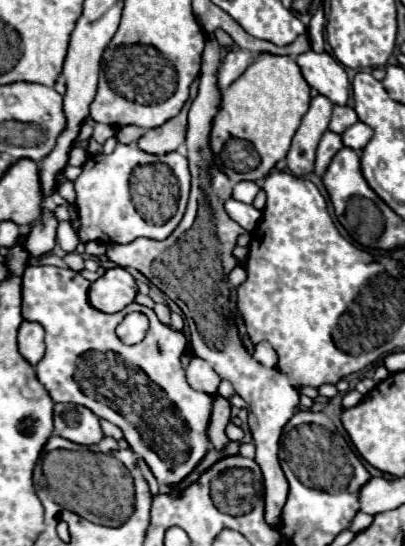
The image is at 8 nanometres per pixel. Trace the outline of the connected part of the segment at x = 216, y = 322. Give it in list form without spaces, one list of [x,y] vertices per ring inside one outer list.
[[[214,33],[206,35],[206,45],[200,57],[200,87],[198,97],[192,101],[188,111],[188,163],[192,173],[192,191],[188,209],[180,225],[164,241],[154,241],[138,237],[126,245],[108,245],[108,259],[120,267],[132,267],[148,277],[160,291],[164,291],[174,303],[180,305],[188,329],[190,329],[190,349],[196,357],[208,361],[212,369],[226,381],[232,383],[234,391],[248,403],[248,427],[256,445],[254,461],[260,465],[266,489],[266,521],[276,527],[280,521],[280,511],[288,497],[288,483],[278,463],[278,445],[284,425],[298,409],[298,391],[290,385],[288,377],[278,369],[268,369],[260,365],[242,345],[238,335],[238,325],[230,309],[230,287],[228,273],[234,267],[244,267],[232,251],[236,247],[236,237],[244,233],[224,211],[224,201],[232,197],[230,179],[214,165],[210,151],[210,129],[216,113],[220,111],[220,89],[218,89],[218,67],[220,67],[220,45]]]

